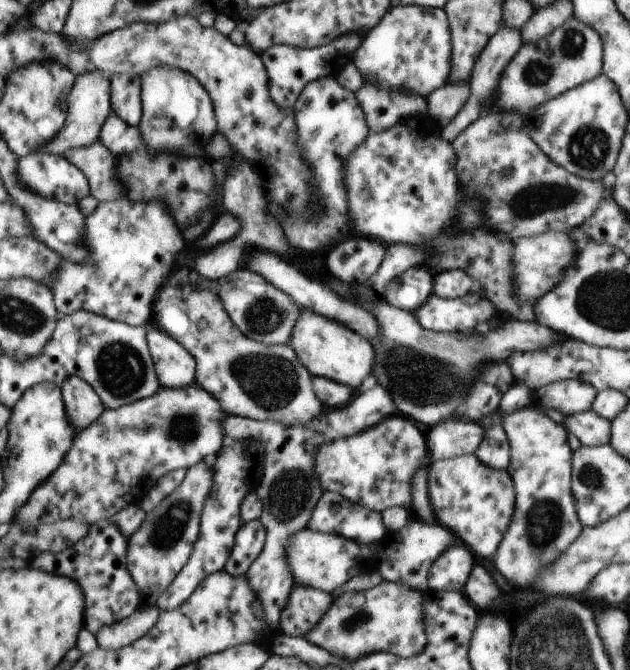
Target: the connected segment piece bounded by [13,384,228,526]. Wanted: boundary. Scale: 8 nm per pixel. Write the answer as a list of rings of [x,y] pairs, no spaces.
[[[195,384],[182,389],[161,388],[152,397],[118,409],[105,409],[93,424],[76,434],[72,449],[66,454],[60,468],[47,482],[42,482],[40,487],[32,492],[27,505],[16,510],[16,520],[13,523],[20,522],[28,526],[78,519],[79,522],[92,525],[112,519],[120,510],[132,504],[139,504],[143,493],[162,476],[180,468],[188,470],[203,462],[209,454],[216,455],[227,441],[223,432],[223,423],[227,416],[216,398]]]

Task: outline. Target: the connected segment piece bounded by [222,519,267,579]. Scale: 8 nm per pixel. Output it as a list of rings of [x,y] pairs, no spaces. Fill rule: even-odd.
[[[258,519],[244,522],[235,535],[235,544],[223,572],[234,579],[247,574],[250,566],[260,557],[267,538],[267,531]]]

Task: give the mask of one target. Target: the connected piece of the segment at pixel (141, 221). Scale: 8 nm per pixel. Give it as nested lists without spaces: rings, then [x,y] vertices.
[[[122,198],[113,202],[99,202],[94,213],[85,218],[84,227],[81,242],[87,252],[91,252],[91,257],[83,263],[62,258],[58,270],[53,272],[49,284],[46,284],[52,292],[55,308],[64,315],[82,310],[108,316],[108,319],[126,322],[130,326],[144,326],[152,316],[152,300],[158,288],[166,282],[166,278],[170,278],[174,256],[186,246],[176,222],[172,222],[172,214],[168,214],[168,208],[160,200],[128,202],[128,198]]]

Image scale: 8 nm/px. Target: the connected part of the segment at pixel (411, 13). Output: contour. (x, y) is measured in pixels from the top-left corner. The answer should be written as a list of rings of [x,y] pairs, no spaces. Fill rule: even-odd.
[[[417,5],[392,7],[367,32],[351,62],[366,83],[426,98],[434,90],[447,85],[451,72],[451,31],[445,11]]]

